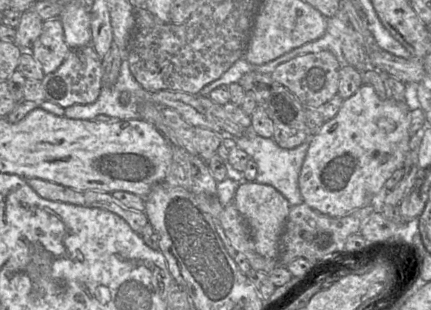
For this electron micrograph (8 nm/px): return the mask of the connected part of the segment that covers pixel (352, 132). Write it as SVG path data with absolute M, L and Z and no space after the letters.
M363 83L354 95L344 99L337 115L326 121L319 132L310 137L298 179L303 202L331 217L343 217L372 204L373 197L382 189L386 180L405 163L411 139L410 124L411 110L405 101L381 99L373 86Z

